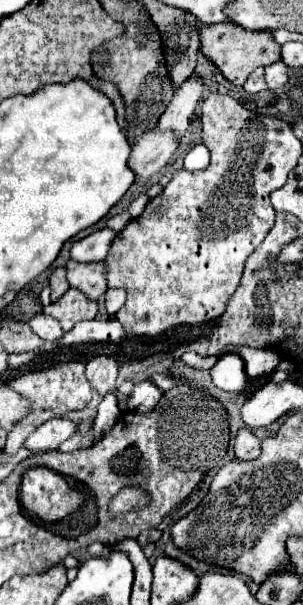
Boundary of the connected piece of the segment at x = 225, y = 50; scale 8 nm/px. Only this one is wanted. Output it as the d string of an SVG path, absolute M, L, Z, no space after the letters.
M232 21L200 27L200 49L234 85L244 85L256 67L268 67L280 59L280 45L274 41L270 31L250 31Z

